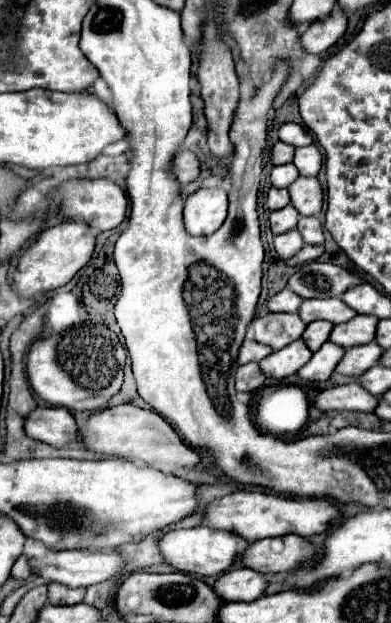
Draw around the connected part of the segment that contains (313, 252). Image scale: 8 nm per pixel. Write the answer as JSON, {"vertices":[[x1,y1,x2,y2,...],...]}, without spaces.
{"vertices":[[304,245,294,257,290,257,286,263,290,267,296,267,296,265,304,265,304,263,310,263,310,261,316,261,324,255,324,245]]}

